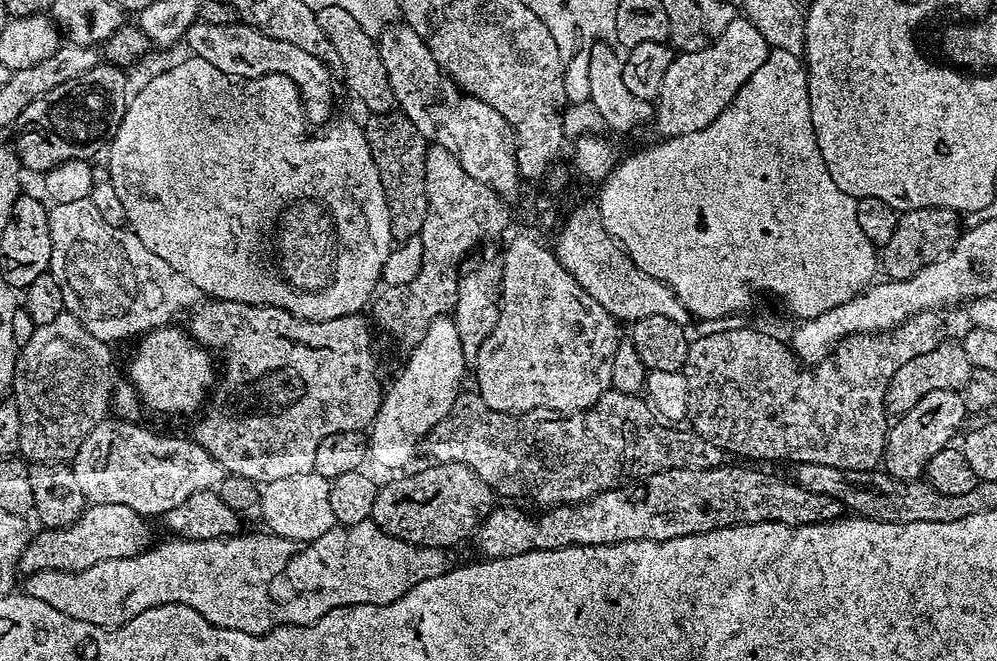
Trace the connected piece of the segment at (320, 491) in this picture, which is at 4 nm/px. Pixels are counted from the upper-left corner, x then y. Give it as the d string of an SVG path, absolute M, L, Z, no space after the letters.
M310 471L294 474L290 478L274 478L274 482L260 489L258 513L268 523L267 531L289 542L307 542L322 538L331 528L337 527L334 510L330 510L330 486L332 481L322 474Z

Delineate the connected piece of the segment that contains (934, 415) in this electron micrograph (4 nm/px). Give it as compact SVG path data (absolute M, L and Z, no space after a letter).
M934 390L921 398L904 416L899 417L888 429L888 440L884 443L882 468L894 480L918 480L924 468L938 454L938 450L949 447L956 431L964 424L970 413L970 405L960 392Z

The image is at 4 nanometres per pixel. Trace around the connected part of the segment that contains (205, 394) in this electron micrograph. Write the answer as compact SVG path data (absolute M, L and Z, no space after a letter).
M172 327L153 328L139 337L140 345L132 356L128 372L132 375L132 387L147 407L149 404L164 416L188 416L201 411L218 379L218 372L212 369L214 356L209 349L192 339L183 327Z

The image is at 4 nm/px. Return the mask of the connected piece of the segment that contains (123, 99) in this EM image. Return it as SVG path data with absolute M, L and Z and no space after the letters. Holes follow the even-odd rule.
M101 62L93 66L90 70L86 70L86 74L78 74L78 78L70 78L70 82L62 82L62 86L54 86L54 90L50 90L50 94L42 94L42 98L34 98L34 102L30 102L30 106L26 106L26 110L22 110L22 114L20 115L18 121L18 127L14 138L14 147L16 152L20 155L20 162L24 164L27 160L30 160L30 156L36 156L36 154L30 154L30 150L26 152L26 138L30 140L38 140L38 138L44 138L44 140L54 140L54 146L58 144L58 146L64 146L64 144L68 144L70 148L76 148L78 152L74 152L74 154L78 154L78 160L82 160L82 150L88 150L88 146L104 146L111 141L112 137L116 134L117 126L122 122L122 118L124 117L124 112L128 108L128 102L130 99L130 91L128 92L128 72L125 71L123 67L118 65L110 65L105 62ZM88 124L90 124L90 128L92 128L92 142L88 144Z

